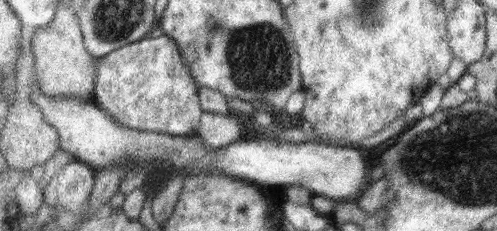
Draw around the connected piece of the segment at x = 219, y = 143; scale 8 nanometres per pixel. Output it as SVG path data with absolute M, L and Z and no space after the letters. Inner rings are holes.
M205 111L201 116L197 132L201 141L213 150L221 149L241 139L242 130L244 127L238 122L234 113L221 115Z

